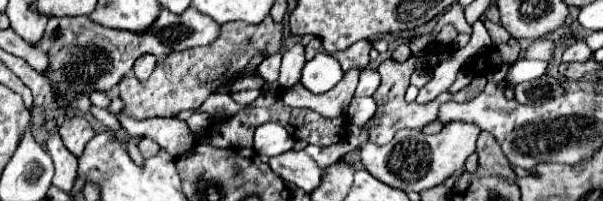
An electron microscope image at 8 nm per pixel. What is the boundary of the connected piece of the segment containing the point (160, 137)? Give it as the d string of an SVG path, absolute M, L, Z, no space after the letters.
M115 114L115 116L119 118L127 136L137 138L137 140L151 138L163 150L167 150L173 158L177 158L179 154L185 154L193 146L193 134L191 134L187 122L177 116L151 118L151 120L143 120L143 122L137 122L133 118L119 116L119 114Z

